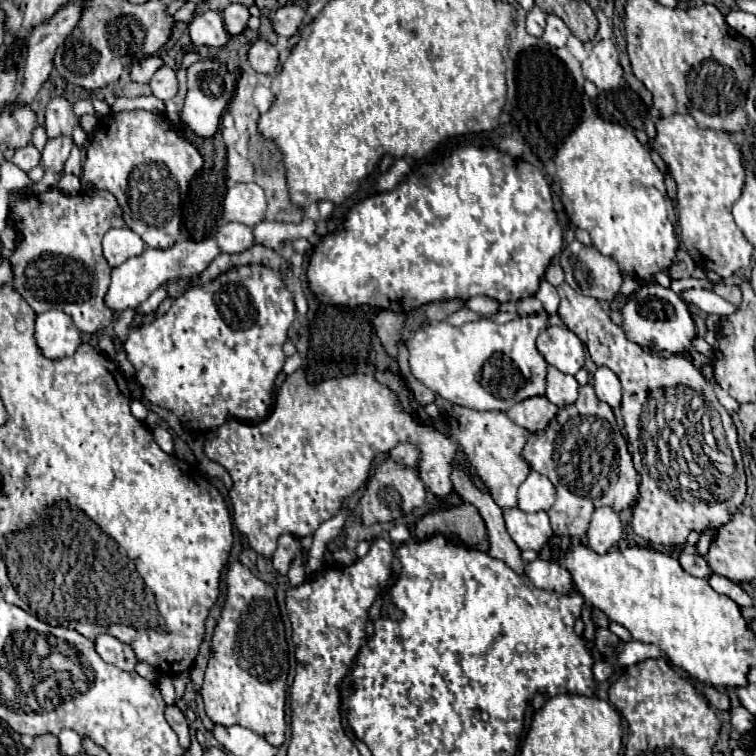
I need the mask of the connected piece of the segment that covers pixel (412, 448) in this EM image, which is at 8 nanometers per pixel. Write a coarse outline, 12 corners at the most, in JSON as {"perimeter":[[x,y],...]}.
{"perimeter":[[401,443],[389,457],[401,465],[417,467],[421,449],[413,443]]}

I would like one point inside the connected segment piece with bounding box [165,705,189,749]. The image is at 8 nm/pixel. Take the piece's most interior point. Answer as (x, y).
(175, 718)

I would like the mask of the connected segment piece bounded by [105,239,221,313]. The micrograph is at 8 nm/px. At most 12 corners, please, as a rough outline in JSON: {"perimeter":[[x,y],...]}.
{"perimeter":[[215,239],[145,249],[113,267],[105,305],[143,303],[159,285],[199,275]]}

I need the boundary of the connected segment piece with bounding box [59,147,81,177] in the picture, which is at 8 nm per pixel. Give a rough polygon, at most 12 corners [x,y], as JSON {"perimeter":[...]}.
{"perimeter":[[73,147],[59,175],[81,175],[81,149]]}

